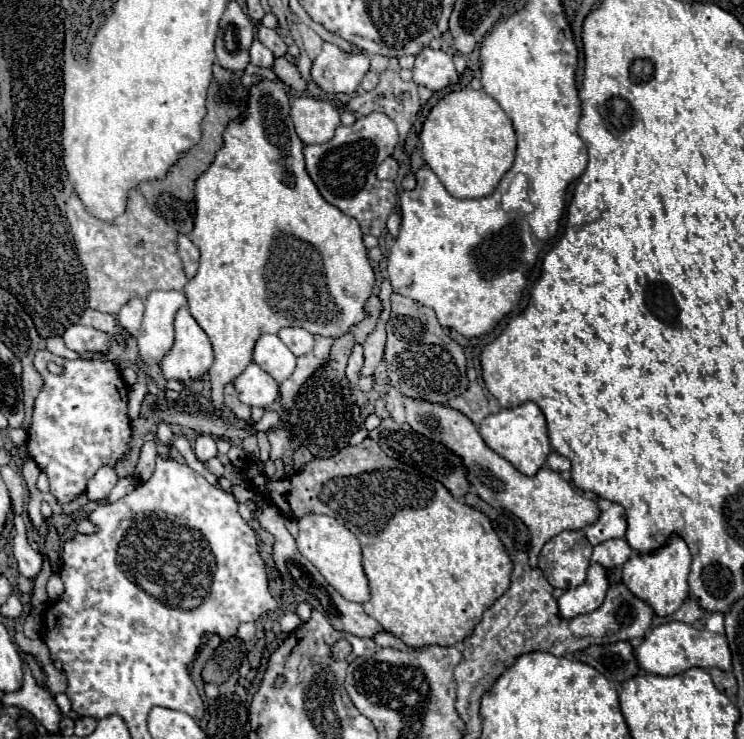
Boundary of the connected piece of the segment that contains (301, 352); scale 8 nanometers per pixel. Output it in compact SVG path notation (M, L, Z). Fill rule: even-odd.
M283 328L277 336L295 356L305 356L313 350L313 336L303 328Z

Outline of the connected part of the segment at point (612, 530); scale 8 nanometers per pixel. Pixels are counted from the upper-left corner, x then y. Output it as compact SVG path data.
M611 504L611 508L601 512L593 524L583 528L583 534L591 546L597 546L611 538L623 538L625 530L627 530L625 510L619 504Z

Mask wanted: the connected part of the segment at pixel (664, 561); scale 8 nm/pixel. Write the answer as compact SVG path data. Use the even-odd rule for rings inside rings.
M673 538L667 546L659 548L653 554L633 554L625 566L623 566L623 584L639 598L645 600L655 612L655 616L669 616L681 608L685 602L689 588L687 588L687 576L691 568L691 554L687 544L681 538Z

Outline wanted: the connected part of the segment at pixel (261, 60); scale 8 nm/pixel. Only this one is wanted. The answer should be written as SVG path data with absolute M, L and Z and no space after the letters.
M255 40L251 44L251 64L253 66L259 66L259 68L273 68L273 62L275 62L275 56L269 48L265 48L259 40Z

